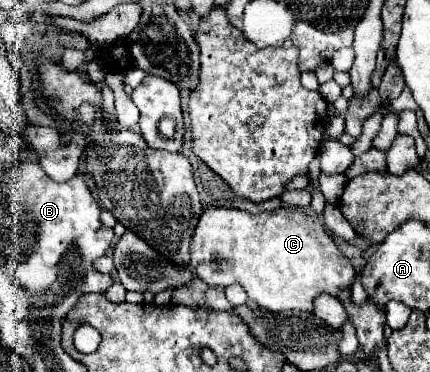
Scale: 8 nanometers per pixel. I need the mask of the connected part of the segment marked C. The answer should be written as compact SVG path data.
M205 205L191 237L191 269L195 275L205 281L209 287L227 287L227 285L241 285L249 299L257 301L265 311L279 313L279 311L311 311L313 299L319 293L331 293L337 297L339 287L351 287L355 279L355 269L351 261L339 251L331 233L305 213L279 207L273 211L261 211L257 215L247 213L243 209L227 209L227 207L213 207Z

